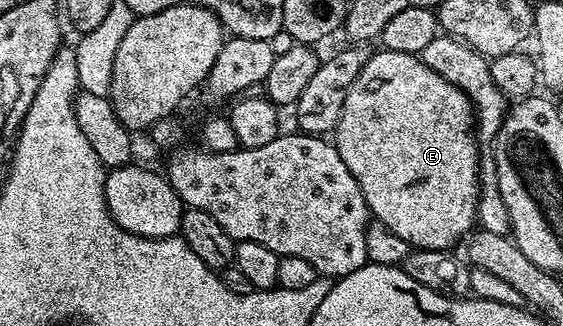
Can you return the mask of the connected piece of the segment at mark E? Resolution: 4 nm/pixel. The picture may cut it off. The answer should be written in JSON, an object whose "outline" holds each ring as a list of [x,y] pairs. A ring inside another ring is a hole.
{"outline":[[[386,48],[373,52],[366,67],[362,67],[358,79],[354,79],[346,95],[342,107],[342,119],[338,119],[338,127],[334,134],[334,144],[338,155],[342,155],[342,163],[350,167],[350,175],[358,179],[358,187],[362,187],[362,195],[368,204],[369,214],[375,220],[382,222],[391,233],[398,235],[398,239],[402,239],[405,246],[448,251],[453,248],[451,245],[458,244],[460,240],[461,244],[473,232],[477,224],[476,208],[480,202],[480,146],[474,128],[472,100],[461,89],[454,87],[454,83],[442,79],[442,75],[438,75],[436,71],[430,71],[430,67],[426,67],[426,63],[420,60],[417,54],[403,54],[402,51]]]}

